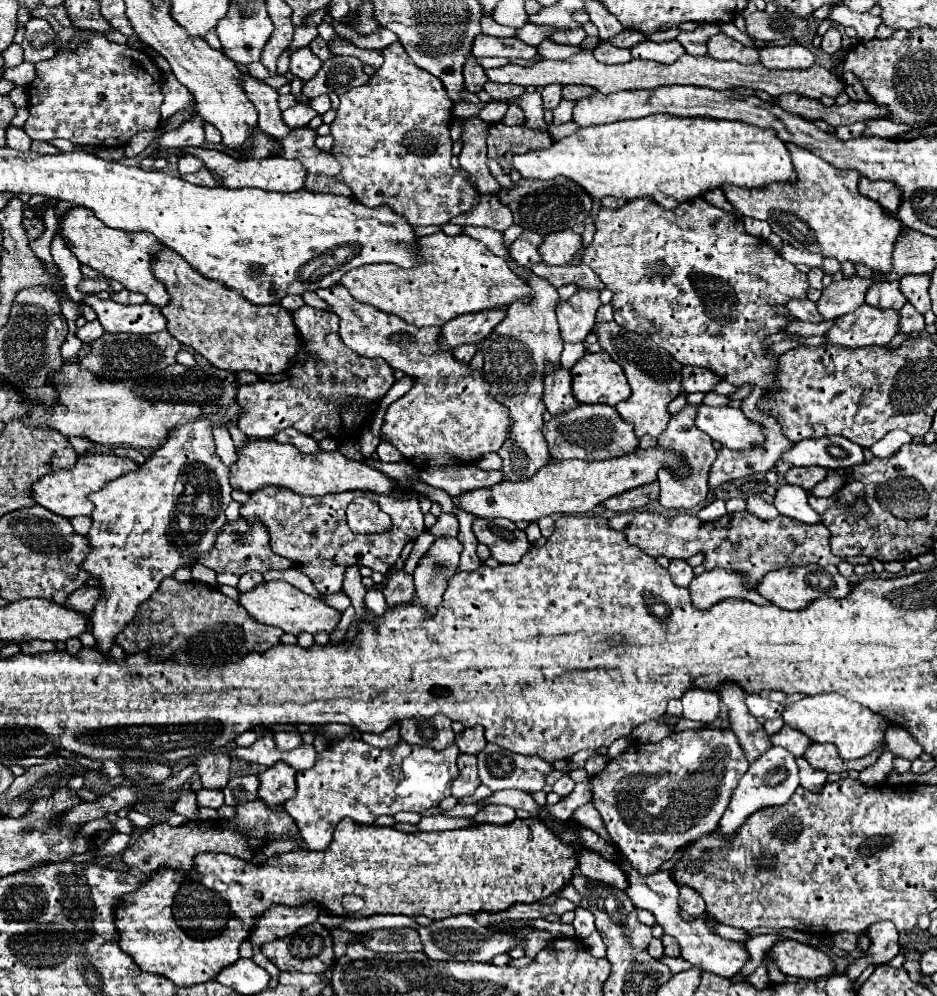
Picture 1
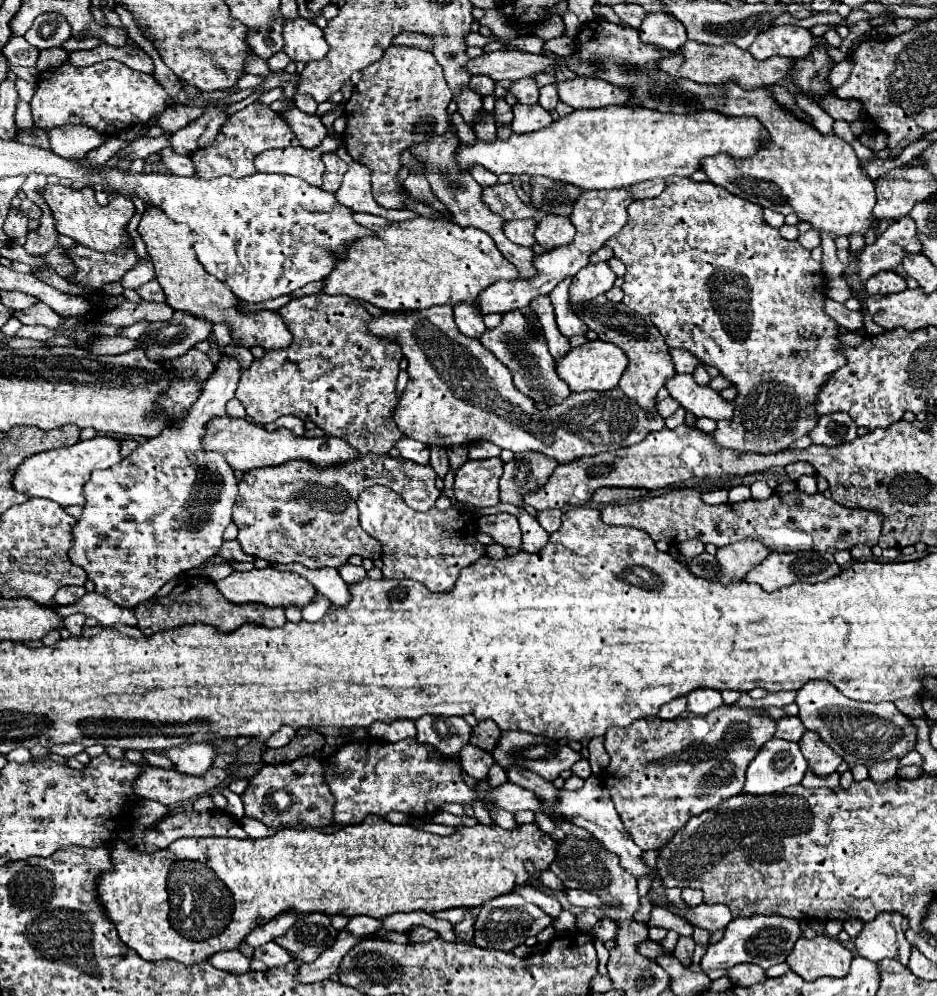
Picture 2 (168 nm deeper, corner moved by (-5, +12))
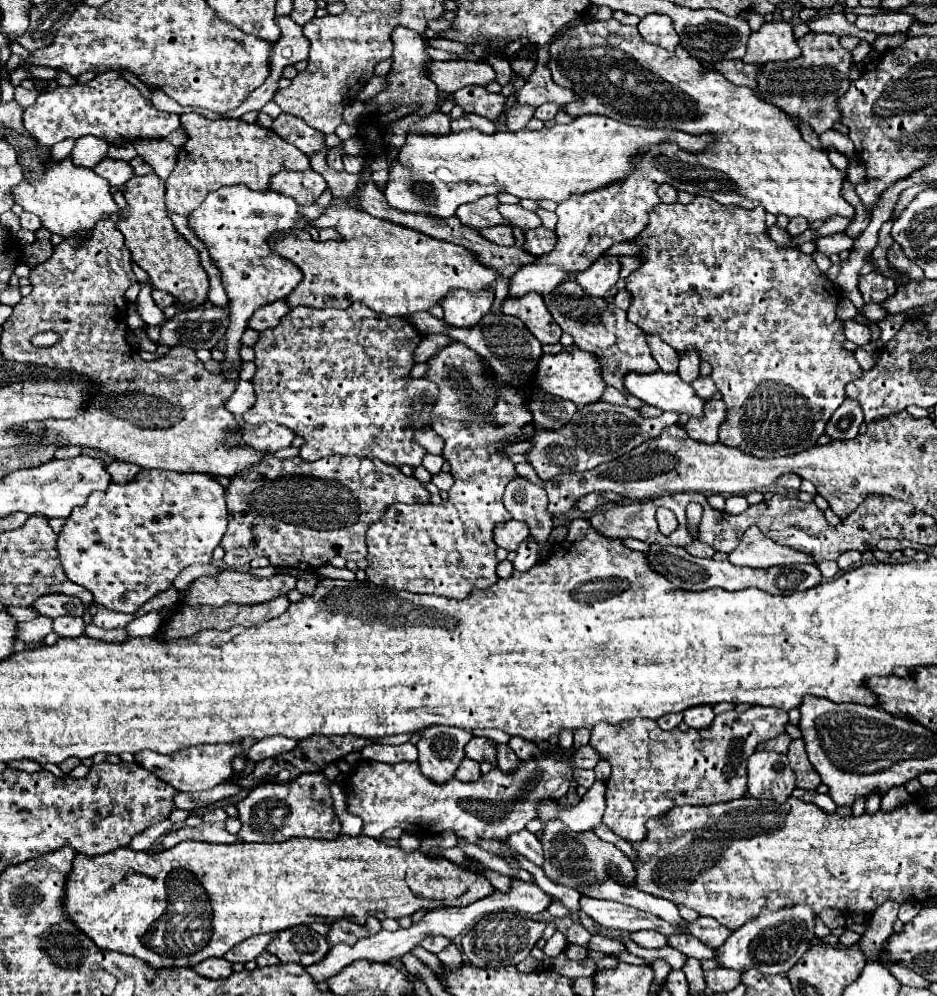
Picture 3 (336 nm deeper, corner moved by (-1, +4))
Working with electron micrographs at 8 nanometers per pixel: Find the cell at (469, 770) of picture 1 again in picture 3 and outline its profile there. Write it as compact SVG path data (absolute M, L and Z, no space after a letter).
M464 758L460 762L460 768L456 770L456 778L462 780L462 782L474 782L474 780L480 778L480 774L482 774L480 772L480 764L470 760L470 758Z

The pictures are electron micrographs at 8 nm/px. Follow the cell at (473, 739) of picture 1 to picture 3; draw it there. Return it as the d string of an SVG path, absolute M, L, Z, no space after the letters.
M474 736L468 744L466 744L466 756L476 760L476 762L490 762L496 764L496 744L490 738L484 736Z

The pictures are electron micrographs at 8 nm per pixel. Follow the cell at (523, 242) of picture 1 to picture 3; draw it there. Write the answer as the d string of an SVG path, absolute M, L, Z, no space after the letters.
M490 226L490 228L482 228L480 234L498 244L498 246L514 246L514 236L512 236L512 228L510 226Z

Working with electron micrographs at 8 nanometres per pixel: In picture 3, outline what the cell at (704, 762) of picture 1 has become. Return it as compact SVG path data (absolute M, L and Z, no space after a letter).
M752 706L748 712L738 714L736 710L718 714L710 728L704 730L674 730L664 732L658 728L656 722L636 718L620 724L608 724L598 722L596 728L592 728L590 744L596 748L604 760L612 764L612 774L606 780L606 812L602 822L612 828L614 834L628 842L642 840L644 836L644 824L650 818L664 816L670 808L684 806L684 804L696 804L696 806L708 806L716 802L730 802L736 798L746 796L746 762L754 754L756 746L764 740L770 740L772 736L778 736L786 732L788 724L788 712L780 712L778 708L764 708L764 706Z

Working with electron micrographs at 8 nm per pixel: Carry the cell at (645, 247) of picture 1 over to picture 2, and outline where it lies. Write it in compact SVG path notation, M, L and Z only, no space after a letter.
M668 176L666 188L660 196L646 198L646 200L634 200L628 206L628 222L616 236L606 240L606 246L612 248L614 258L624 262L624 266L626 266L624 284L622 284L622 290L624 290L622 302L632 312L650 318L670 348L684 348L684 350L692 352L694 356L698 356L698 360L702 364L716 366L720 370L720 374L736 386L736 390L738 390L736 416L730 422L718 422L718 428L714 432L714 440L718 442L718 446L732 448L738 454L746 454L746 452L774 454L774 452L786 450L792 442L806 436L816 426L818 416L812 412L812 400L816 400L816 392L820 390L820 384L824 380L828 380L828 374L832 374L832 370L836 370L844 364L844 356L840 352L840 342L836 340L838 324L832 318L828 318L820 308L820 304L826 296L826 278L822 274L820 262L814 262L810 258L810 252L804 250L798 242L784 240L776 228L768 226L762 218L760 206L756 206L750 200L744 200L740 196L734 196L728 190L724 190L712 182L694 182L690 178Z

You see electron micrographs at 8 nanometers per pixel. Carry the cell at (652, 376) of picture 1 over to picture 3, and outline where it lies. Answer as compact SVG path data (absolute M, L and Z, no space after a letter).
M574 278L562 282L550 294L544 294L544 304L560 328L574 338L574 344L598 358L602 366L602 380L608 386L624 392L624 372L654 372L658 368L644 340L644 332L626 318L626 312L608 304L604 298L584 294Z

